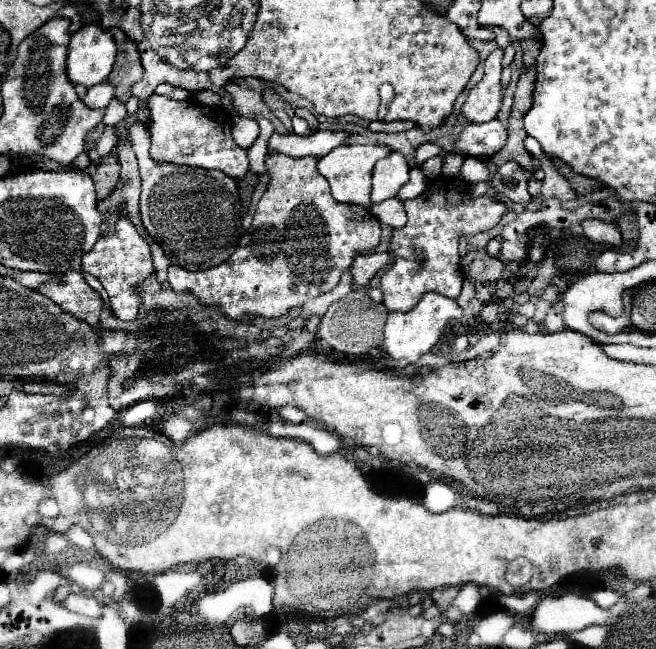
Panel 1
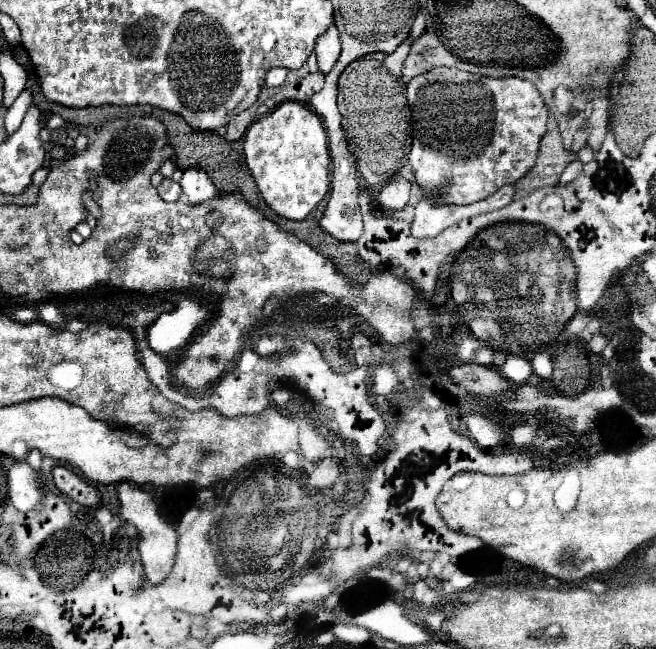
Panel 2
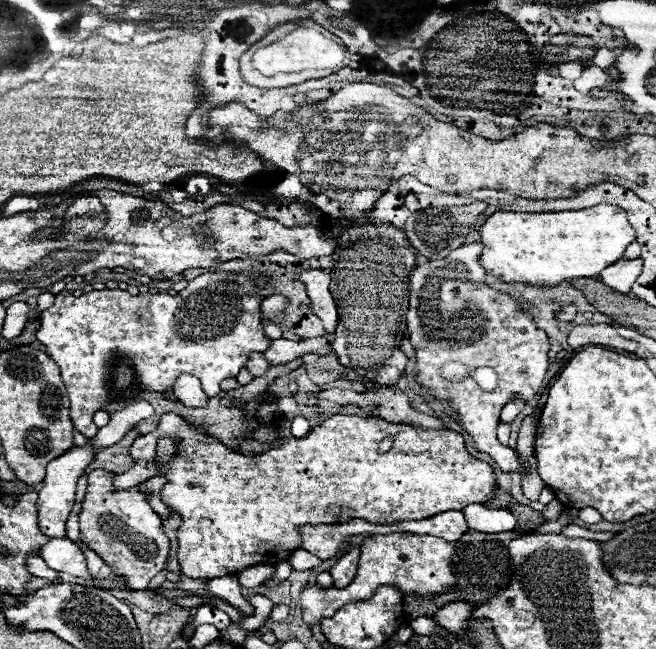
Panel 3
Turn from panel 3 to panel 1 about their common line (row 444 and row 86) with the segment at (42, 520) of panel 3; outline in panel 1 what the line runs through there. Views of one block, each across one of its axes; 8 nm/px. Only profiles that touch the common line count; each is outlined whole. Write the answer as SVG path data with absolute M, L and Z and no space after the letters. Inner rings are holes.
M100 24L82 26L72 38L66 56L70 84L96 86L108 78L116 60L116 44Z

